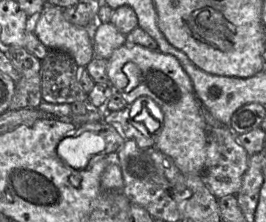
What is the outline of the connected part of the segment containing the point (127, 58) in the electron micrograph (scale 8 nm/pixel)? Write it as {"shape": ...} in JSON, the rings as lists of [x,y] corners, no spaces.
{"shape":[[[124,44],[108,59],[110,85],[120,93],[128,106],[140,96],[148,96],[161,108],[164,128],[156,135],[155,148],[171,157],[183,173],[202,175],[207,152],[207,124],[200,113],[192,81],[179,61],[170,54],[149,50],[135,44]]]}

